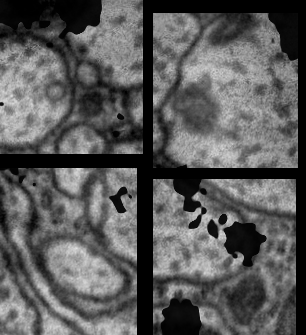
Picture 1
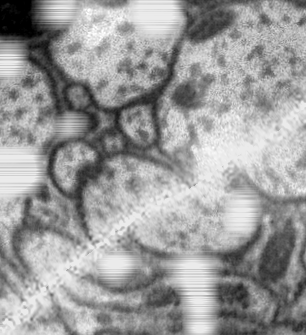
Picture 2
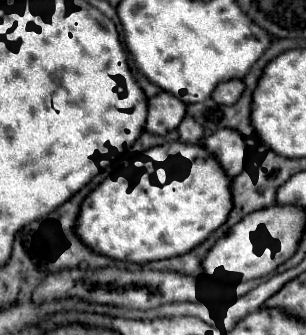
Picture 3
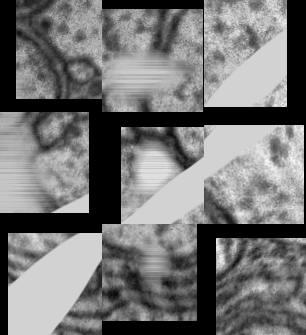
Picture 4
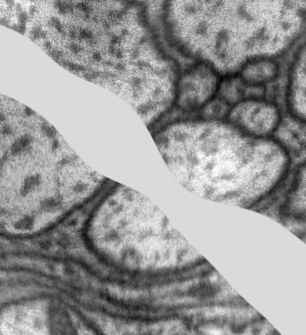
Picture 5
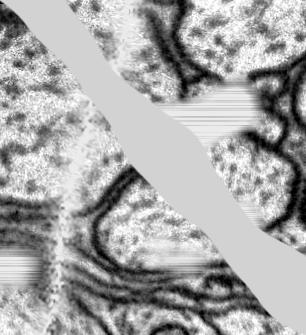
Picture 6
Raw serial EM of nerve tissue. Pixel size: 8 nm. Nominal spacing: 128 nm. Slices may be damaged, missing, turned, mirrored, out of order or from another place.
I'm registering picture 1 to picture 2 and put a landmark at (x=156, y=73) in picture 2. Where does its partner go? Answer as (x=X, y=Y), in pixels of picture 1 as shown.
(x=159, y=78)

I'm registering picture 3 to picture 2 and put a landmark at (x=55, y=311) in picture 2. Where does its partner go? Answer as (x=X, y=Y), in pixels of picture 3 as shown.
(x=258, y=321)

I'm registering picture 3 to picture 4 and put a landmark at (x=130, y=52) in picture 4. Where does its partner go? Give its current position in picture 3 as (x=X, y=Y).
(x=163, y=55)

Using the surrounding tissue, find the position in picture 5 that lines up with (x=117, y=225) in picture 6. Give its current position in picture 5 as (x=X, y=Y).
(x=132, y=203)

